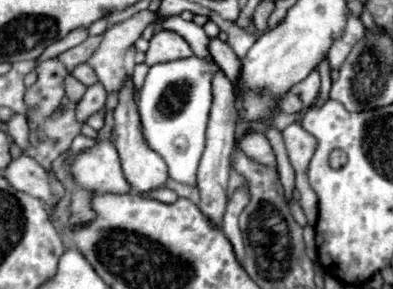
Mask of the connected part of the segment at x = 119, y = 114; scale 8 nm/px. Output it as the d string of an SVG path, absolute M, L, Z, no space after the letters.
M126 80L124 86L120 88L120 102L118 106L114 108L114 122L116 122L116 150L120 154L120 162L122 162L122 172L132 188L134 194L138 196L146 196L148 192L152 190L158 190L158 188L164 188L166 180L168 180L168 166L166 162L146 146L144 138L142 138L142 132L140 132L140 118L138 118L138 108L136 108L136 102L134 102L134 88L132 88L132 82Z

